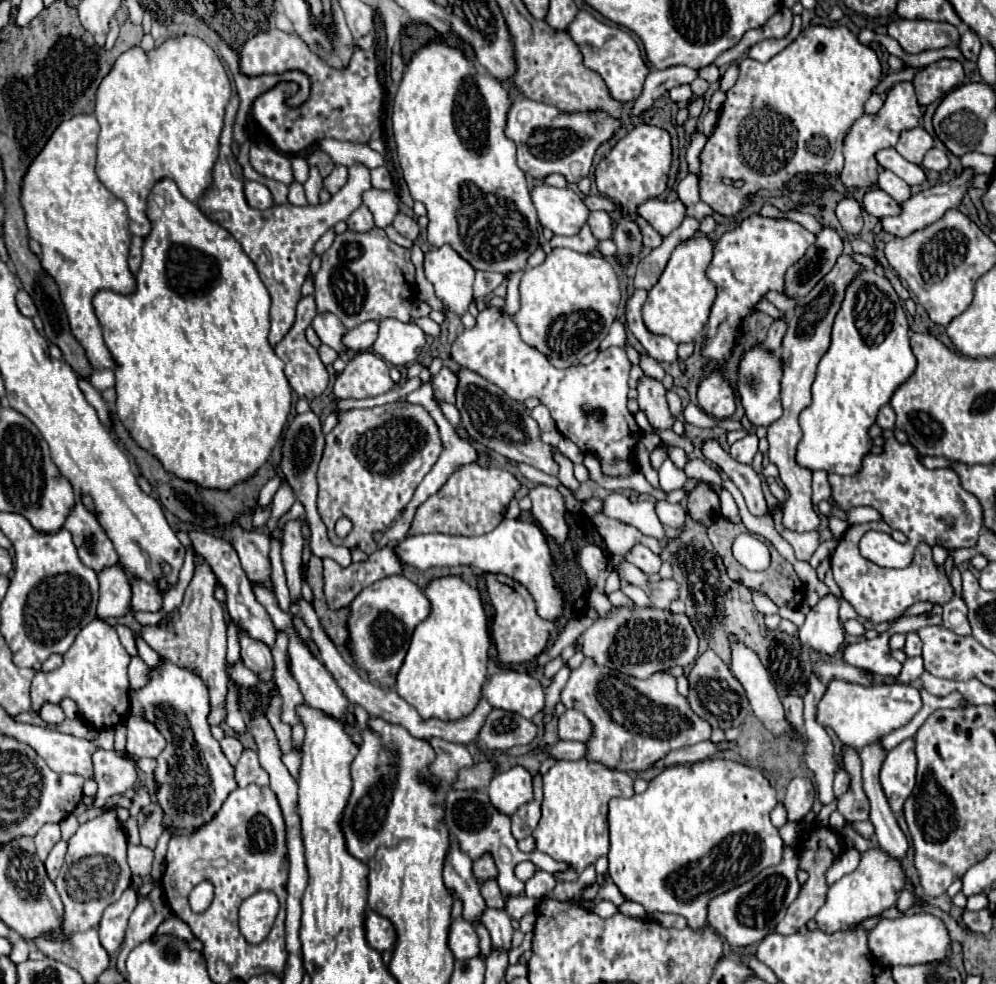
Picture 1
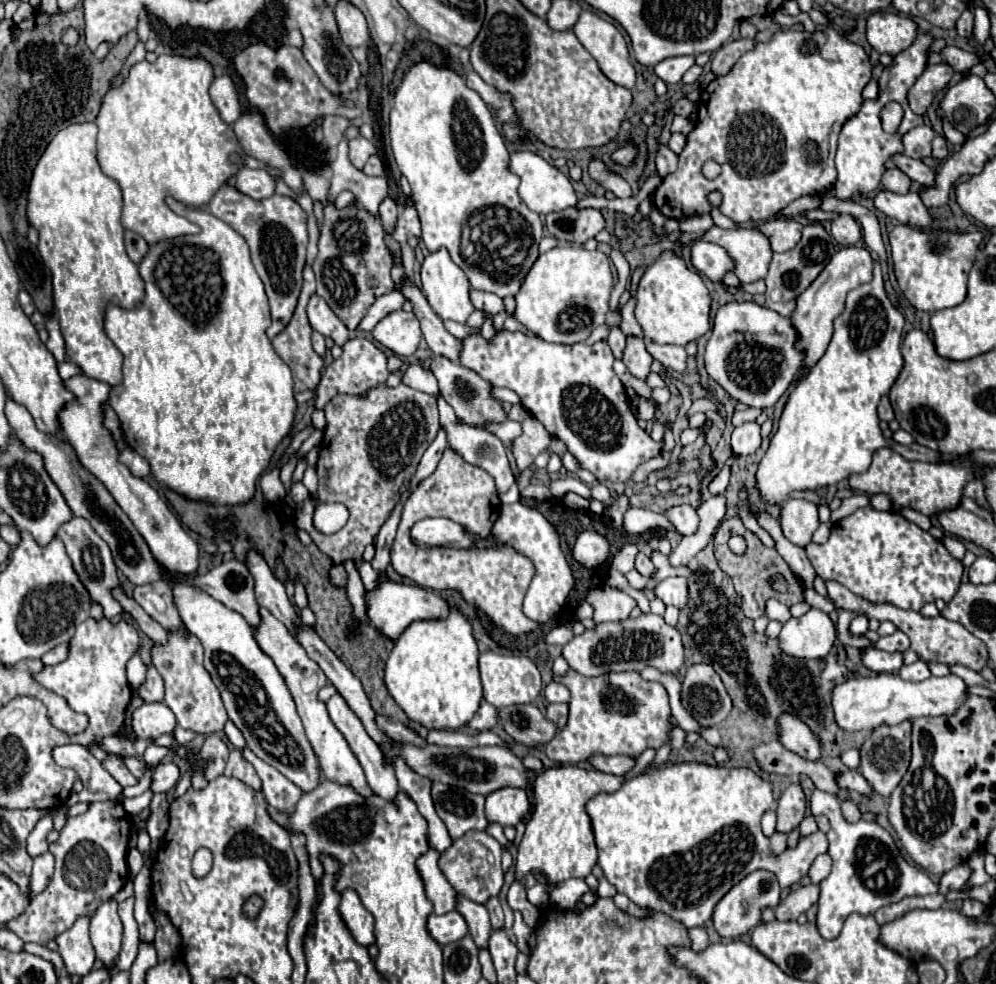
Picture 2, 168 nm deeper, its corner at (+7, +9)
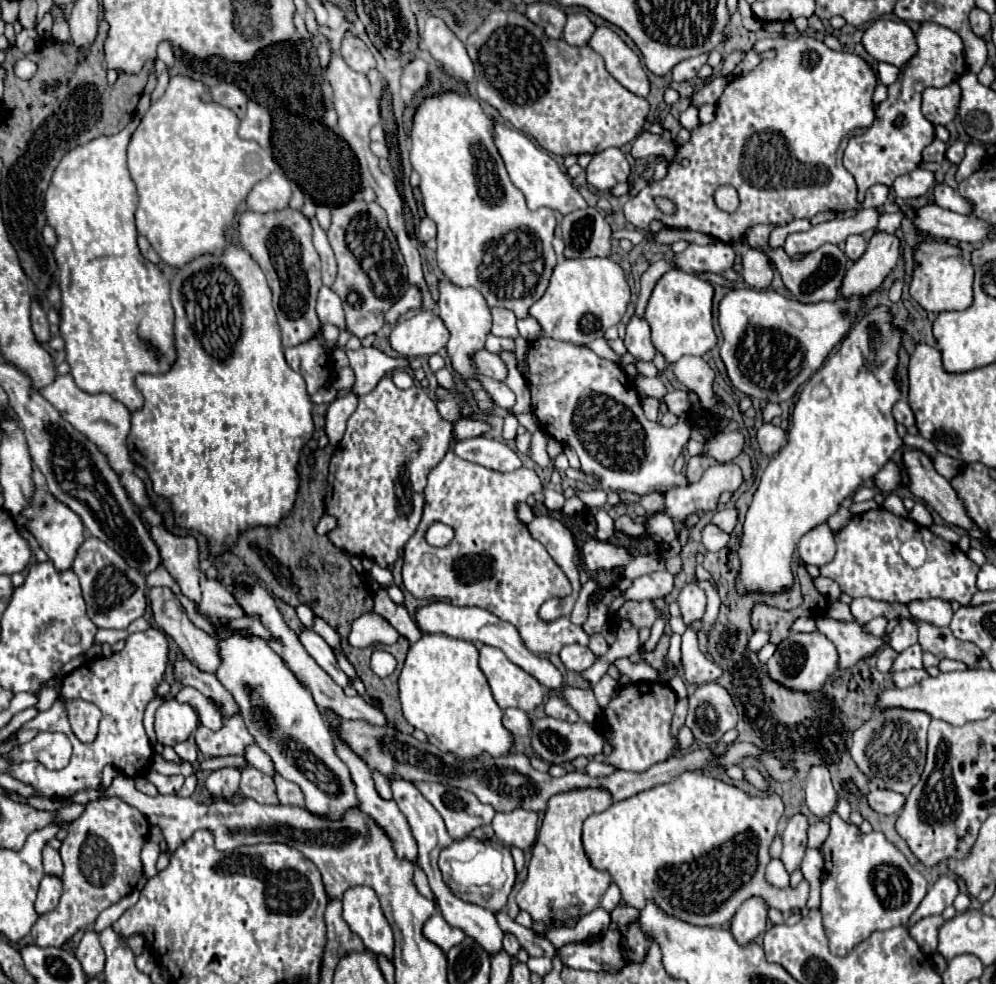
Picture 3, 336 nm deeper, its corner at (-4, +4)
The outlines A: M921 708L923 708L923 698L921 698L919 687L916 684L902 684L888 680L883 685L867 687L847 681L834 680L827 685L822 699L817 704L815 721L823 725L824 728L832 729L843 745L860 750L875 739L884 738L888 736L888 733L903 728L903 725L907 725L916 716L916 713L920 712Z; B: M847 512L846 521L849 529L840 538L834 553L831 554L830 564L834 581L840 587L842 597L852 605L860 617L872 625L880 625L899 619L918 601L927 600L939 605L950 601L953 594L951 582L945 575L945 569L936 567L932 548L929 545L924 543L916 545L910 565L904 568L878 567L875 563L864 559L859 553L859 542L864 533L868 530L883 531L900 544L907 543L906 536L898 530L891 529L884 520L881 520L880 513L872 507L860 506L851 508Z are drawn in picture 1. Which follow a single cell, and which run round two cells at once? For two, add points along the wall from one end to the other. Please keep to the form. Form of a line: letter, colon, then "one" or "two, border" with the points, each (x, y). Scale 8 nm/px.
A: one
B: two, border (880, 520), (856, 523), (849, 527)

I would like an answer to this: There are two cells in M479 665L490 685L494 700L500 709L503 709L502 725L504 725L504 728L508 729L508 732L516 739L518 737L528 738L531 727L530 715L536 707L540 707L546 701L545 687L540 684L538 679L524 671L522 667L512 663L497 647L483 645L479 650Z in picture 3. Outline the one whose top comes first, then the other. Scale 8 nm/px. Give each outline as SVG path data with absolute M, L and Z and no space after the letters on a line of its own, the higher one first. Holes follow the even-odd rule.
M483 645L479 650L479 665L486 676L494 700L500 709L522 709L522 711L526 711L526 713L531 715L536 707L540 707L546 701L546 689L540 684L540 681L535 679L530 673L524 671L522 667L518 667L518 665L512 663L501 649Z
M508 708L503 710L502 725L516 739L518 737L526 739L529 736L531 727L531 716L522 709Z

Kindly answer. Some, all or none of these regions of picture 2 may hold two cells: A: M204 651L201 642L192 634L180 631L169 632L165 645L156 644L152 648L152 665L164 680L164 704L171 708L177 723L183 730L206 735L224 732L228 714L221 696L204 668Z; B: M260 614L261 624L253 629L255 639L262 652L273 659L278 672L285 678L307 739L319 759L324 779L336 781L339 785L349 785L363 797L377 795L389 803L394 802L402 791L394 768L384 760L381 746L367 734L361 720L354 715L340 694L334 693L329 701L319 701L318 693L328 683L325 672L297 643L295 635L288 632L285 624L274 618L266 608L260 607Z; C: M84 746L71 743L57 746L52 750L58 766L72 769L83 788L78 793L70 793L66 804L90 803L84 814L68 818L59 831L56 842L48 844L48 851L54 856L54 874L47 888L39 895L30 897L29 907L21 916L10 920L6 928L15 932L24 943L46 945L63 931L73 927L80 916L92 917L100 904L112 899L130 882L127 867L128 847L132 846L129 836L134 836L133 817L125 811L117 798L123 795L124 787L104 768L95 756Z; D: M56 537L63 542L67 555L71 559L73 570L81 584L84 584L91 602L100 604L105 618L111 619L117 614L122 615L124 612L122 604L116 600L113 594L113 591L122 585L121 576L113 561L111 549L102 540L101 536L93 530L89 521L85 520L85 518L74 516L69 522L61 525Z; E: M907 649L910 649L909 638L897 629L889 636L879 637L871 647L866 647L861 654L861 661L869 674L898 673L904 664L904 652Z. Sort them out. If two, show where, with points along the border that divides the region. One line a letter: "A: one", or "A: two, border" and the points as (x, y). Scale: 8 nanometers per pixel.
A: one
B: two, border (326, 702), (325, 707), (329, 718), (350, 747), (360, 765), (368, 786), (374, 794)
C: two, border (117, 801), (102, 800), (90, 803)
D: one
E: two, border (871, 646), (889, 652), (901, 651), (903, 653)

